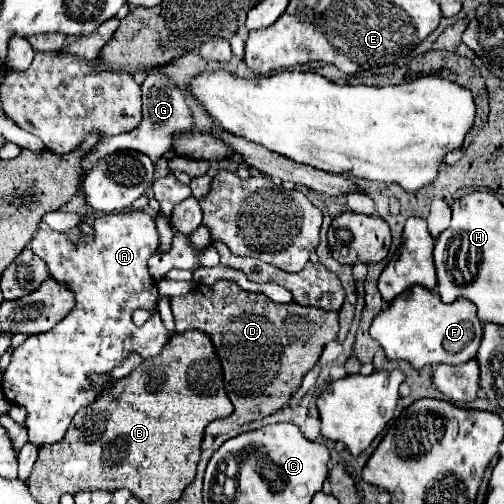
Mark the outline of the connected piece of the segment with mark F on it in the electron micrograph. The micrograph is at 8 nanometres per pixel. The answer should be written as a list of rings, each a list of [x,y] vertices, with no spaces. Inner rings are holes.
[[[413,286],[397,296],[387,310],[373,320],[371,336],[381,344],[389,360],[405,360],[415,370],[421,370],[427,364],[459,366],[473,360],[481,344],[483,326],[477,318],[475,304],[469,300],[443,304],[435,292],[423,286]]]

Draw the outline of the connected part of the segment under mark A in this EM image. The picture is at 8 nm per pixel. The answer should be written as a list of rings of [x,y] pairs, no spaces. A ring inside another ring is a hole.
[[[133,210],[133,212],[119,212],[119,214],[107,214],[95,218],[93,234],[89,236],[81,232],[77,242],[69,240],[67,234],[63,232],[55,232],[47,226],[41,226],[35,232],[29,248],[33,254],[37,254],[47,262],[51,278],[55,278],[59,284],[67,284],[69,290],[77,294],[75,308],[55,328],[37,336],[29,336],[23,344],[13,350],[11,362],[3,375],[4,396],[11,404],[23,406],[27,410],[25,426],[29,430],[29,442],[43,446],[43,444],[59,442],[65,436],[73,416],[81,408],[95,402],[97,392],[89,380],[91,374],[109,374],[131,352],[139,354],[143,360],[157,356],[163,350],[163,346],[169,342],[171,332],[167,332],[157,312],[159,292],[147,268],[149,256],[153,256],[159,250],[159,232],[155,220],[147,212]],[[137,308],[147,308],[153,312],[153,316],[141,328],[137,328],[131,320],[131,314]]]

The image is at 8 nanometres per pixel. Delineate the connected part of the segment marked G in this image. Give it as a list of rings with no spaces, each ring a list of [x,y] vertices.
[[[157,70],[149,72],[147,80],[141,86],[141,92],[143,92],[143,120],[137,126],[137,130],[131,130],[127,134],[117,134],[113,138],[103,138],[99,140],[99,144],[87,150],[81,158],[81,178],[85,178],[85,174],[91,172],[91,168],[95,168],[95,164],[99,164],[103,156],[109,156],[111,152],[119,152],[119,150],[143,152],[153,160],[153,164],[157,164],[157,160],[161,160],[167,152],[171,152],[175,136],[179,132],[189,132],[193,128],[193,116],[185,102],[183,90],[173,86],[167,76],[163,76]]]

